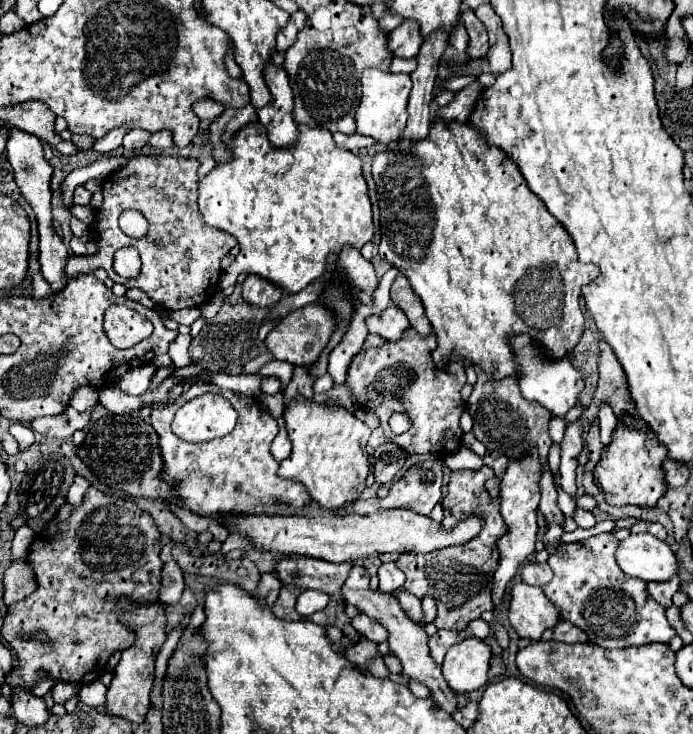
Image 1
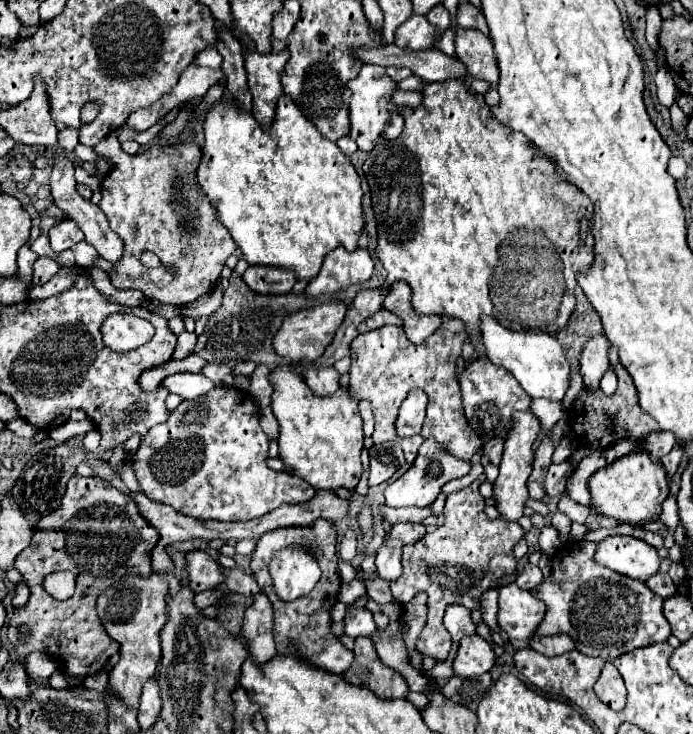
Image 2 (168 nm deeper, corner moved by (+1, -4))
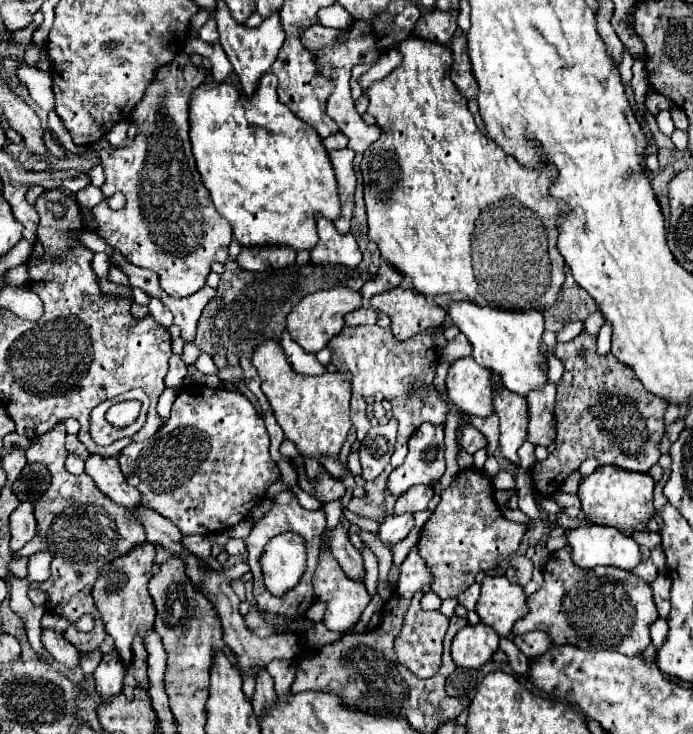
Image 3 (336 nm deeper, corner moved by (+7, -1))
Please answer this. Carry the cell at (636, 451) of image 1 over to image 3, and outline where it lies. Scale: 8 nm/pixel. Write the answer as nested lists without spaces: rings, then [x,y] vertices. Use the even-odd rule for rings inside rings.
[[[599,466],[591,476],[585,476],[579,486],[579,500],[585,520],[591,524],[613,526],[623,534],[631,536],[637,530],[643,530],[653,518],[653,478],[649,474],[633,474],[627,470],[617,470],[615,466]]]

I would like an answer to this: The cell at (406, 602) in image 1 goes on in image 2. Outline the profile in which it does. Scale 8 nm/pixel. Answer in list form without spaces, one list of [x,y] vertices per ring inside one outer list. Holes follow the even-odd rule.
[[[375,575],[373,579],[367,579],[365,577],[365,585],[367,585],[367,593],[369,597],[379,603],[379,605],[387,605],[387,603],[393,603],[393,595],[391,595],[391,589],[385,581],[379,581],[379,577]]]

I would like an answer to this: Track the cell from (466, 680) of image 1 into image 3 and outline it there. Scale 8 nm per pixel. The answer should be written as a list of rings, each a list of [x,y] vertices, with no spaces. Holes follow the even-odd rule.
[[[467,624],[453,638],[451,646],[453,662],[463,668],[479,668],[491,660],[491,656],[499,648],[499,640],[501,636],[491,626]]]

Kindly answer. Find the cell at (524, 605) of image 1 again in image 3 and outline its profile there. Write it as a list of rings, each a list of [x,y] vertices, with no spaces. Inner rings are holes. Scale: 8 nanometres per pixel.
[[[485,576],[475,612],[483,624],[495,628],[499,636],[507,636],[517,618],[527,614],[525,600],[523,588],[515,586],[505,576]]]

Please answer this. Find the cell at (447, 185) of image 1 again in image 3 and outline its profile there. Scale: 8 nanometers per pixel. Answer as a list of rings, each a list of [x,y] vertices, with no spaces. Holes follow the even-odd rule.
[[[417,36],[405,38],[397,50],[401,52],[403,60],[401,64],[383,80],[373,82],[363,94],[369,98],[367,114],[371,114],[377,122],[377,128],[381,130],[379,140],[363,154],[361,162],[361,174],[363,174],[363,194],[365,194],[365,208],[367,208],[367,236],[373,240],[379,250],[381,258],[397,266],[403,276],[409,276],[415,290],[423,296],[437,296],[437,294],[451,294],[451,292],[463,292],[469,296],[469,300],[485,304],[487,306],[499,306],[503,310],[525,310],[525,308],[545,308],[553,306],[557,294],[561,292],[561,284],[565,280],[565,260],[557,250],[557,214],[561,210],[567,210],[563,202],[557,202],[553,196],[549,196],[549,184],[555,176],[551,170],[533,170],[523,164],[519,164],[511,154],[507,154],[501,146],[497,146],[491,138],[479,132],[475,126],[475,120],[467,108],[467,100],[457,94],[457,88],[453,86],[449,78],[451,70],[451,50],[445,44],[429,42]]]

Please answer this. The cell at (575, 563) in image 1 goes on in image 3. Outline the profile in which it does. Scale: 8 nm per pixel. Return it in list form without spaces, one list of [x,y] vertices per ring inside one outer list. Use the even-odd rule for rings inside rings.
[[[569,548],[557,550],[549,556],[543,568],[543,586],[527,598],[529,614],[519,618],[513,634],[529,630],[543,630],[549,634],[553,646],[579,646],[595,650],[617,650],[625,656],[641,654],[649,644],[649,624],[657,620],[651,586],[621,568],[593,568],[581,570],[569,560]]]

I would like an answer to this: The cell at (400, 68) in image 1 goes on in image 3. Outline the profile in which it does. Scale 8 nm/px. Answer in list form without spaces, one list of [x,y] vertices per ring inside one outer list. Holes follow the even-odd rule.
[[[391,48],[391,50],[383,52],[381,58],[369,68],[369,72],[365,72],[365,74],[361,74],[361,76],[357,78],[357,82],[361,84],[361,88],[369,88],[371,82],[377,82],[379,78],[391,74],[393,68],[395,68],[399,62],[401,62],[401,54],[399,54],[395,48]]]

